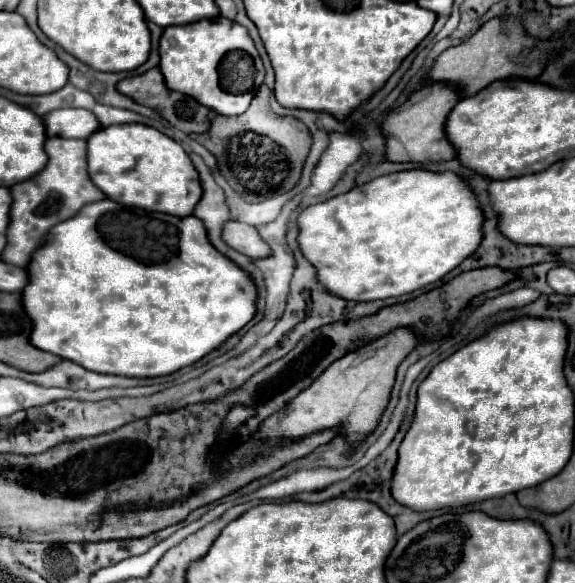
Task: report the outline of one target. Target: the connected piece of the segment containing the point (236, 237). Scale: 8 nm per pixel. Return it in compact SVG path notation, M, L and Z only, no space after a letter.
M226 221L222 229L222 239L232 249L256 259L256 257L268 257L268 245L262 241L262 237L256 233L252 225L240 223L240 221Z

